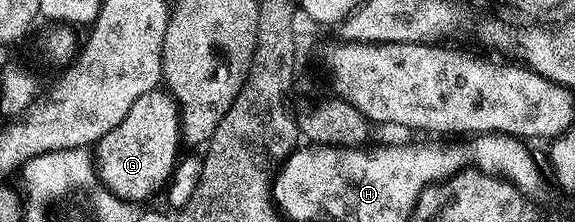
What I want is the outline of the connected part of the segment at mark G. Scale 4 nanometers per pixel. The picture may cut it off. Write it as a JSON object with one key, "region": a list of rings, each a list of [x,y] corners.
{"region":[[[160,88],[146,92],[146,96],[138,96],[138,100],[134,100],[122,124],[110,128],[110,132],[96,143],[94,163],[100,183],[125,202],[141,204],[151,194],[165,189],[176,169],[180,146],[180,115],[175,99]]]}

